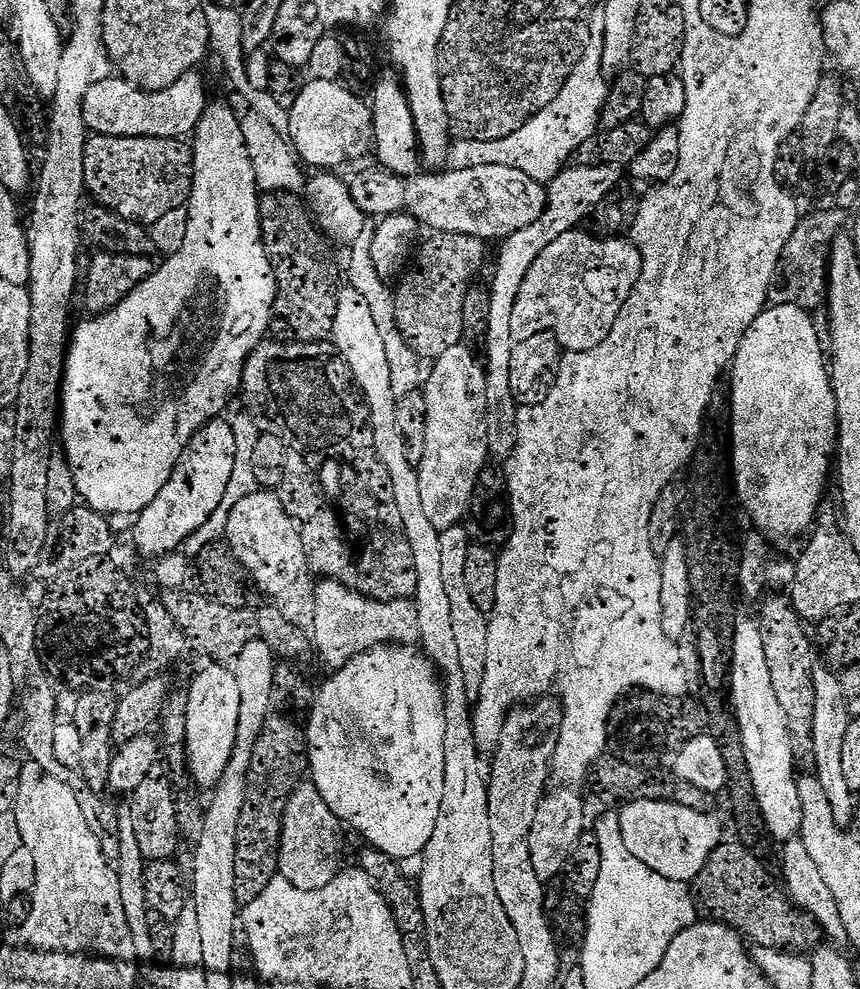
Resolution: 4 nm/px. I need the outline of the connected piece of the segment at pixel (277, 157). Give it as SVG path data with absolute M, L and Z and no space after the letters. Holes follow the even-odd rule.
M248 60L246 70L249 84L242 98L247 104L247 111L240 116L240 122L244 139L250 151L250 158L256 161L259 187L265 191L266 189L286 190L287 193L295 193L305 185L306 176L303 176L298 168L299 163L296 161L291 147L285 144L283 129L276 128L275 124L272 123L272 106L275 104L276 98L269 90L269 84L256 84L256 80L252 80L252 64ZM283 142L285 146L277 150Z

